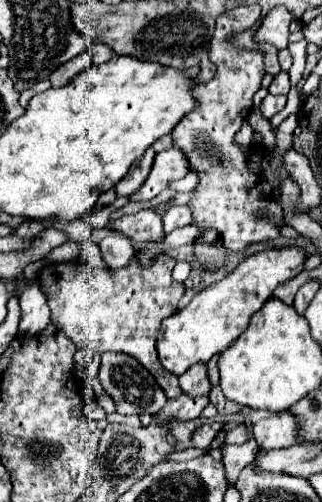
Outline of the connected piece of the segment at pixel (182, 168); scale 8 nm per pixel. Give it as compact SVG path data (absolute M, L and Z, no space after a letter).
M171 147L167 151L161 151L155 155L153 169L147 177L147 183L143 183L139 187L139 193L133 193L129 199L131 201L151 201L155 195L167 189L171 181L183 179L187 173L189 173L189 163L187 163L187 157L179 149Z

